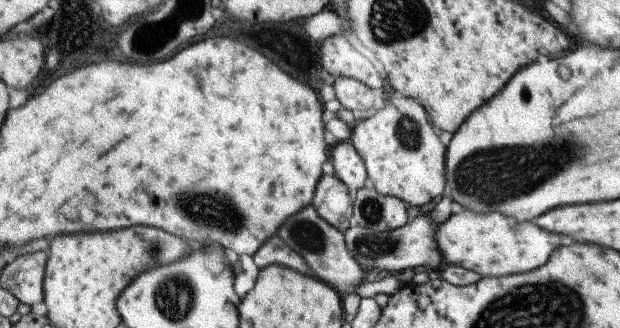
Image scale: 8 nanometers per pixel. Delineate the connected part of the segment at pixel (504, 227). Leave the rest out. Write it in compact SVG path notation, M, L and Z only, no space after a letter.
M465 209L453 214L438 227L437 239L443 252L444 265L441 269L457 264L484 278L522 274L541 268L559 247L568 243L568 240L543 229L535 221L518 222L499 212L479 214Z

